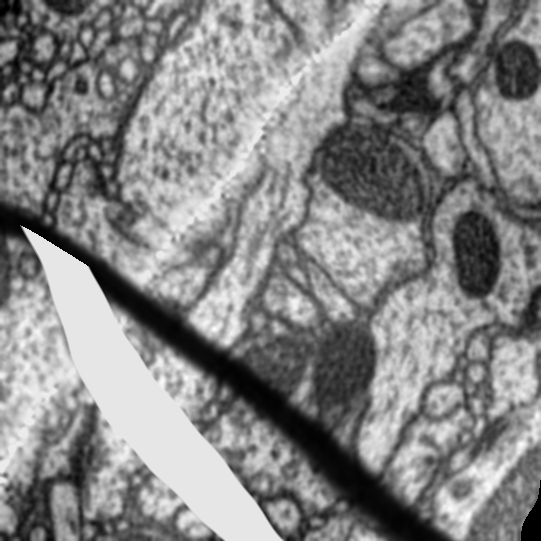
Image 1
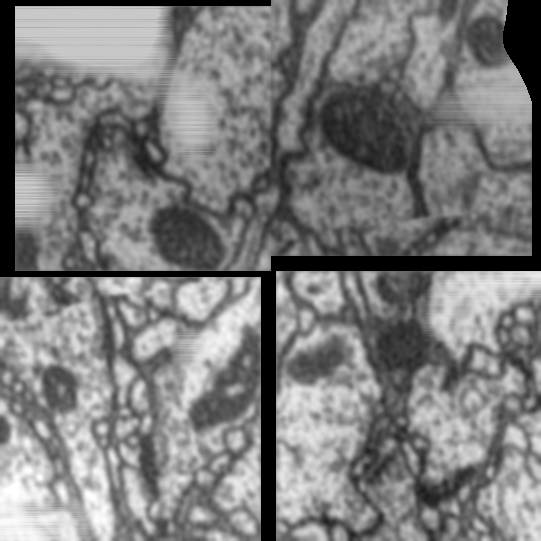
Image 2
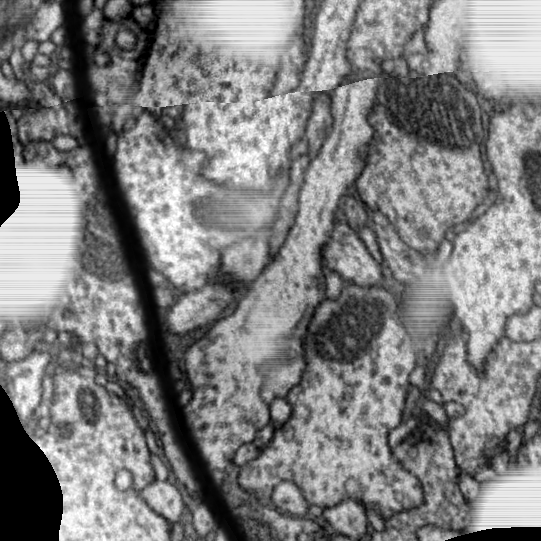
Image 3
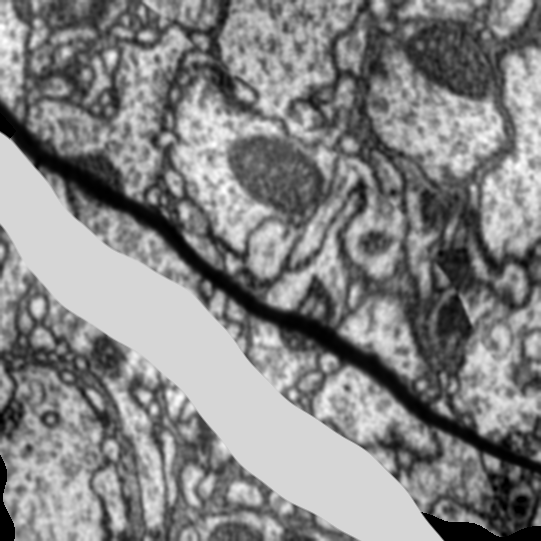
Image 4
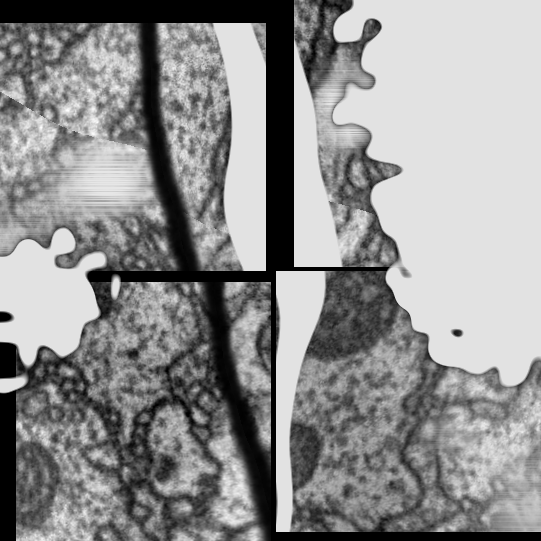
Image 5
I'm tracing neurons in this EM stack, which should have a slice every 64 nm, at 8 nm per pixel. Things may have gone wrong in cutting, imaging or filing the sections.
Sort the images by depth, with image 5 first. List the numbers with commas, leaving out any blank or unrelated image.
5, 1, 3, 2, 4

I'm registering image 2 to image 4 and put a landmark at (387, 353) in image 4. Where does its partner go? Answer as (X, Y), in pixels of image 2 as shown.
(341, 378)

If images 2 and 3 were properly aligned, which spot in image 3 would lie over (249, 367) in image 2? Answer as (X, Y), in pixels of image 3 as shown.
(294, 336)

